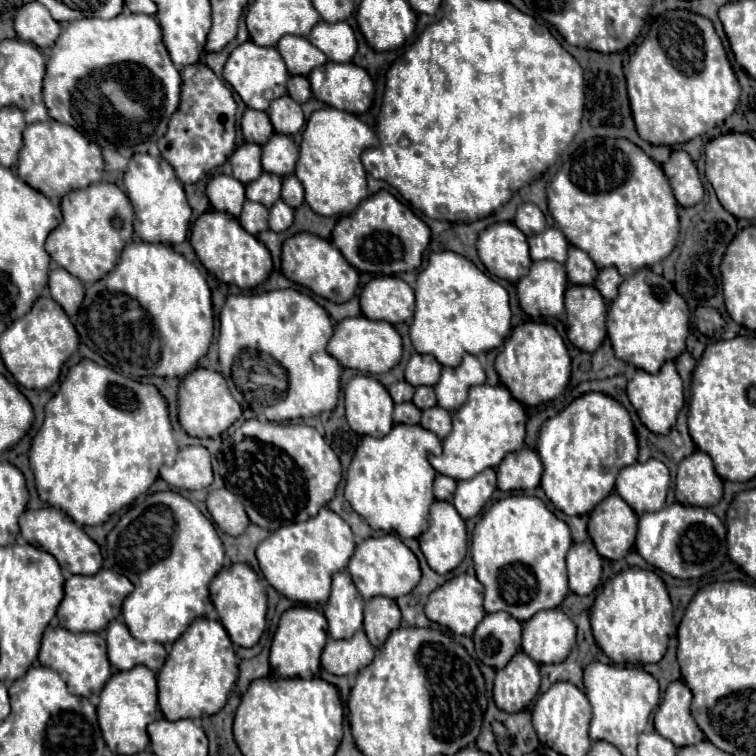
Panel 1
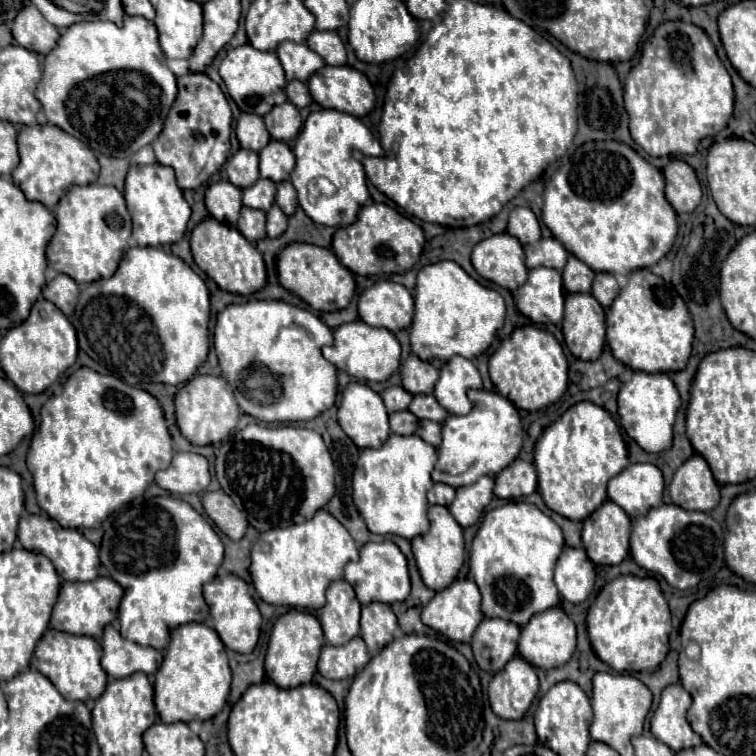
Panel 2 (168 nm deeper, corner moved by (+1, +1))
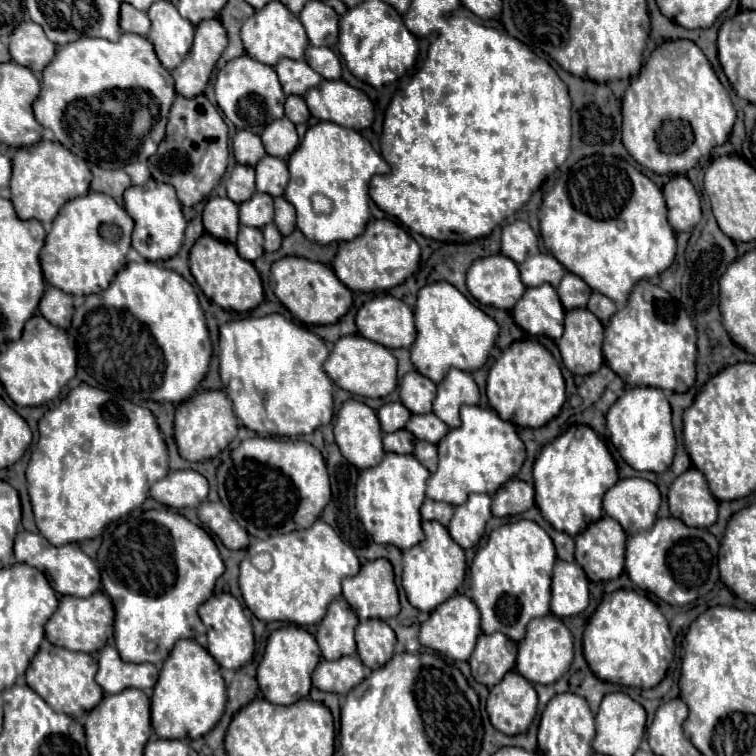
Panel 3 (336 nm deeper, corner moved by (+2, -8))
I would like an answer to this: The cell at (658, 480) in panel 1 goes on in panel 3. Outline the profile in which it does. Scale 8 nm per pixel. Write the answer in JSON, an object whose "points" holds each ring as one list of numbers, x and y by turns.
{"points":[[624,478,606,492,602,508,614,518,626,534,642,532,654,524,660,508,658,488,644,478]]}

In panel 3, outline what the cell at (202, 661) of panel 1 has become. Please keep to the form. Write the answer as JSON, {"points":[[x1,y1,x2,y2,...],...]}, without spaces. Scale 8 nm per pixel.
{"points":[[178,640,166,658,152,694,152,728,158,738,196,740,208,734,224,714,226,684,220,666,196,640]]}

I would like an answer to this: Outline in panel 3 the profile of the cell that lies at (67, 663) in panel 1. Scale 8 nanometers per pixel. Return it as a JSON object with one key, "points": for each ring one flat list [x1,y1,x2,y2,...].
{"points":[[44,640,40,650,36,652,32,664,26,670,26,684,54,708,58,714,68,714,76,720,82,720,98,700,102,700,102,688,96,684,94,676,98,670,98,662,92,654,86,652,72,652,66,648,58,648]]}

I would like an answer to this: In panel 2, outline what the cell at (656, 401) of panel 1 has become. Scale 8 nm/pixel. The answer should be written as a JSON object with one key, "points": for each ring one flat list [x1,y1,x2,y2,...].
{"points":[[635,371,631,381,623,383,617,403,619,403,619,415,621,415,623,429,647,453,659,453,659,451,671,447,673,421,675,421,675,413,681,405,681,399,679,399,679,391,675,387,673,379,667,373,653,373,651,375,651,373]]}

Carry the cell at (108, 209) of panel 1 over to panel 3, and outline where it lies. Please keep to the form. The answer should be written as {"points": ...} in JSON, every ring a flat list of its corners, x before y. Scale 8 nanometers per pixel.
{"points":[[88,192,66,202,54,218,52,230,48,232,46,244,40,252,44,278,50,286,56,286,72,296,104,292,116,272,126,264,132,230,134,222,112,196]]}

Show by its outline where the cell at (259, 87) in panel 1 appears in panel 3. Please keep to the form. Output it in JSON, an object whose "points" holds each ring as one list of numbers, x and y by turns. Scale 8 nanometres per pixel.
{"points":[[246,54,230,60,224,68,218,70,214,90,216,90,216,102,220,110,238,130,262,134,270,122,284,116,286,94,282,92,282,86,274,68,262,62,256,62]]}

